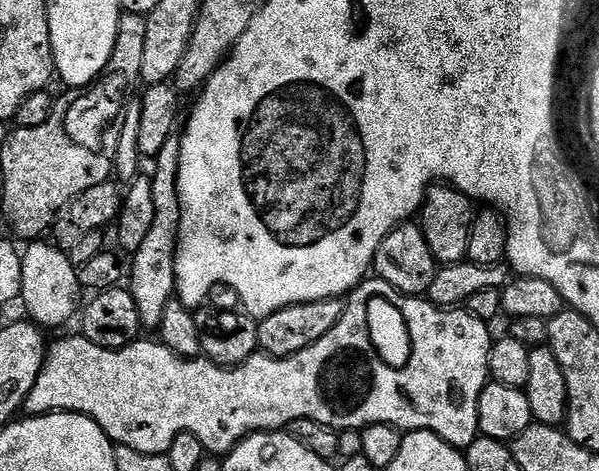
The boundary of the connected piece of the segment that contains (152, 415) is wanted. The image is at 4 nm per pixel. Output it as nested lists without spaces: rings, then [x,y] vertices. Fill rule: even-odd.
[[[366,279],[349,294],[336,327],[332,327],[332,331],[328,331],[328,335],[324,335],[324,339],[312,343],[304,351],[300,351],[291,357],[255,355],[249,357],[242,365],[223,367],[213,365],[212,362],[205,359],[178,357],[172,351],[168,351],[168,347],[164,347],[154,339],[151,339],[151,341],[139,339],[133,341],[131,345],[124,346],[123,349],[105,349],[104,347],[96,347],[96,343],[92,343],[81,335],[66,337],[63,341],[58,341],[55,345],[53,342],[49,346],[46,362],[42,365],[40,375],[36,379],[36,387],[32,387],[24,409],[32,417],[44,417],[47,413],[79,413],[92,418],[110,436],[115,446],[123,445],[124,447],[134,448],[136,452],[151,454],[165,454],[172,447],[172,439],[176,439],[176,435],[191,433],[196,435],[196,439],[200,439],[200,443],[206,449],[207,454],[225,455],[232,452],[239,441],[252,436],[254,433],[282,431],[290,426],[293,421],[299,421],[300,419],[308,419],[321,425],[327,425],[335,431],[361,431],[368,425],[393,425],[394,428],[403,431],[423,429],[429,433],[435,433],[437,437],[444,439],[455,449],[464,451],[480,436],[478,432],[478,400],[482,394],[482,388],[487,385],[490,377],[490,368],[488,367],[488,355],[492,344],[490,329],[491,326],[487,322],[476,319],[471,313],[467,313],[465,308],[440,309],[428,299],[404,297],[400,291],[396,291],[388,283],[377,279]],[[393,337],[402,345],[410,345],[410,354],[407,355],[406,362],[403,365],[394,361],[393,355],[386,350],[386,344]]]

